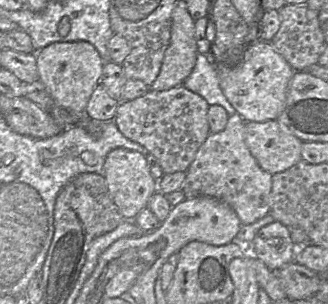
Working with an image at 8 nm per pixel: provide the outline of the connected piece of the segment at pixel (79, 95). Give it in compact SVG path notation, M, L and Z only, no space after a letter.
M87 41L56 42L35 54L39 81L46 86L54 103L70 114L86 115L87 103L95 87L100 84L105 63L95 47Z

